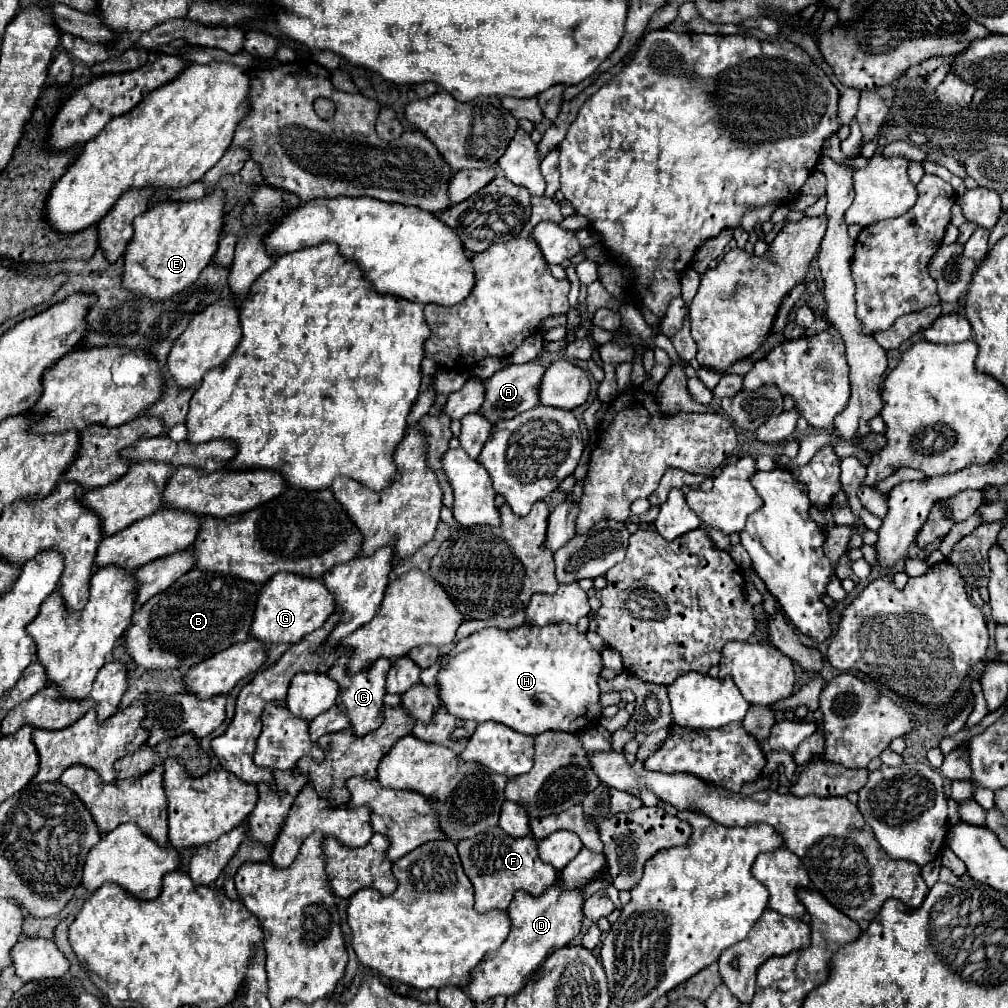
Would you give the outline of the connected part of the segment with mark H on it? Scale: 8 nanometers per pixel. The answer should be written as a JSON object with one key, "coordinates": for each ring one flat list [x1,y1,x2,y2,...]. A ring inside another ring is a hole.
{"coordinates":[[558,622,550,626,530,626,524,624,512,630,486,628,470,634,462,640,460,654,446,660,446,666,438,672,440,700,448,712,462,720,500,722,520,734,536,736,548,730,580,732,582,728,598,722,602,716,598,676,604,668,600,652,596,652,586,634,578,632,578,626,568,622]]}

